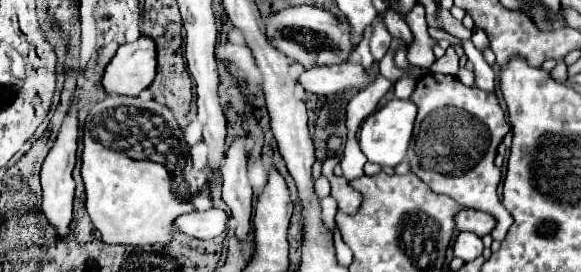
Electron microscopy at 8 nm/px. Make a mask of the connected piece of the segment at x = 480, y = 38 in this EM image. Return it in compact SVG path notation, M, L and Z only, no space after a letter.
M474 27L472 33L474 34L472 34L471 40L479 51L483 52L490 48L488 37L482 29Z

